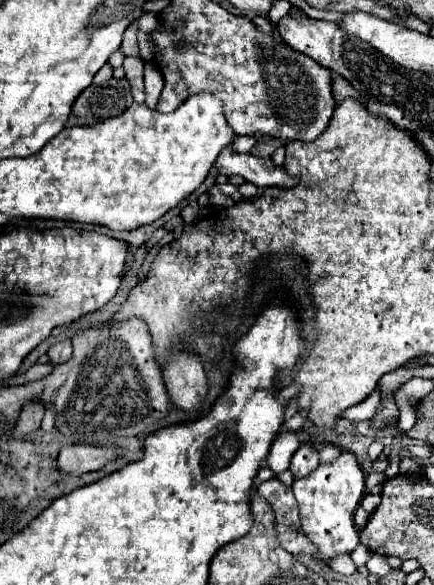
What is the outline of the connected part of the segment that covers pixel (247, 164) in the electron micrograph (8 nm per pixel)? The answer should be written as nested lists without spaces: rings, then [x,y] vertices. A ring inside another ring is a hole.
[[[226,145],[216,159],[218,173],[224,175],[240,175],[248,183],[258,187],[292,187],[296,179],[292,179],[282,167],[276,167],[270,159],[258,159],[250,153],[238,153],[232,145]]]

